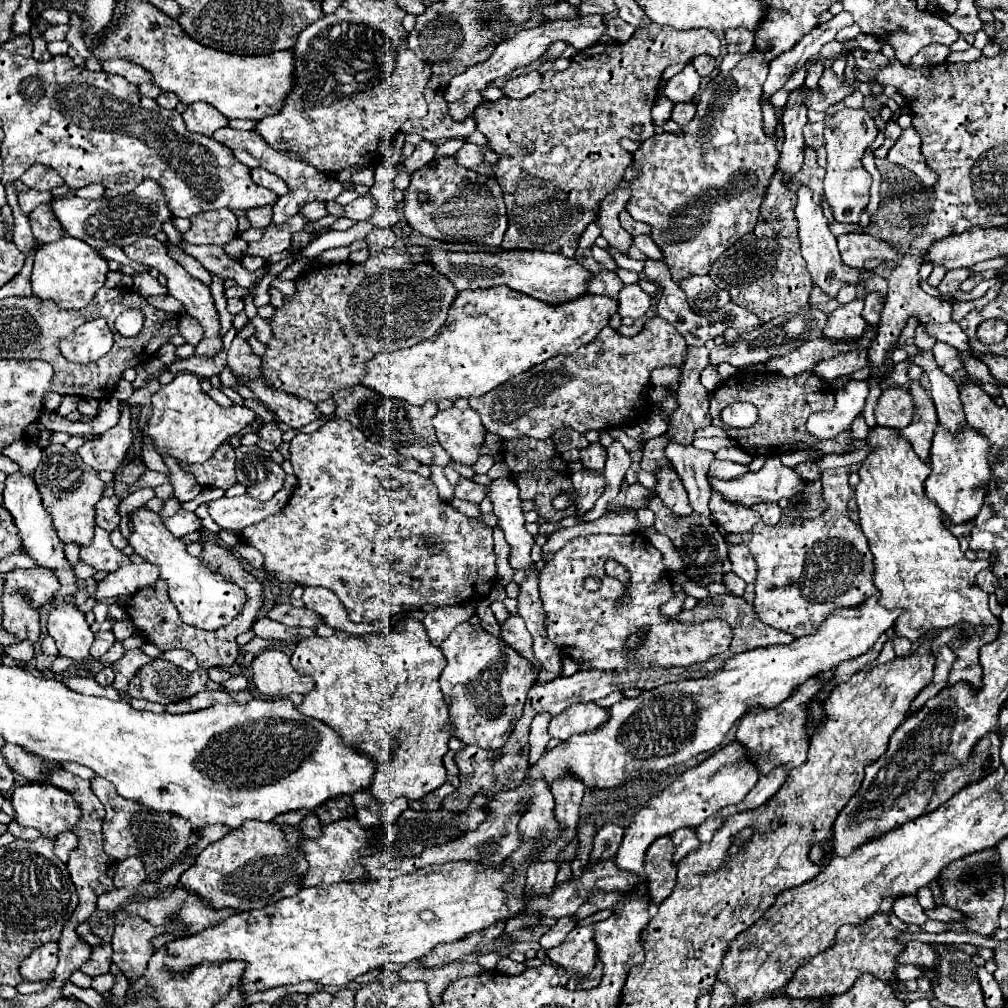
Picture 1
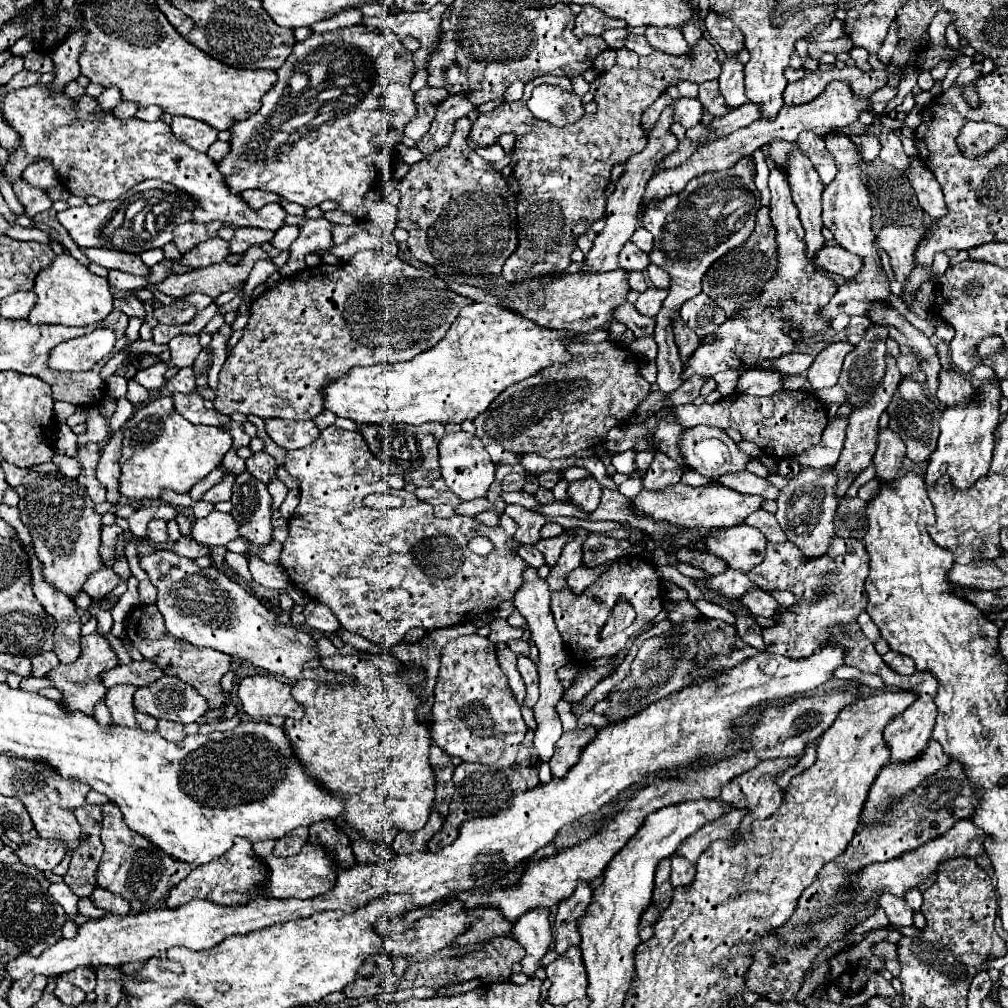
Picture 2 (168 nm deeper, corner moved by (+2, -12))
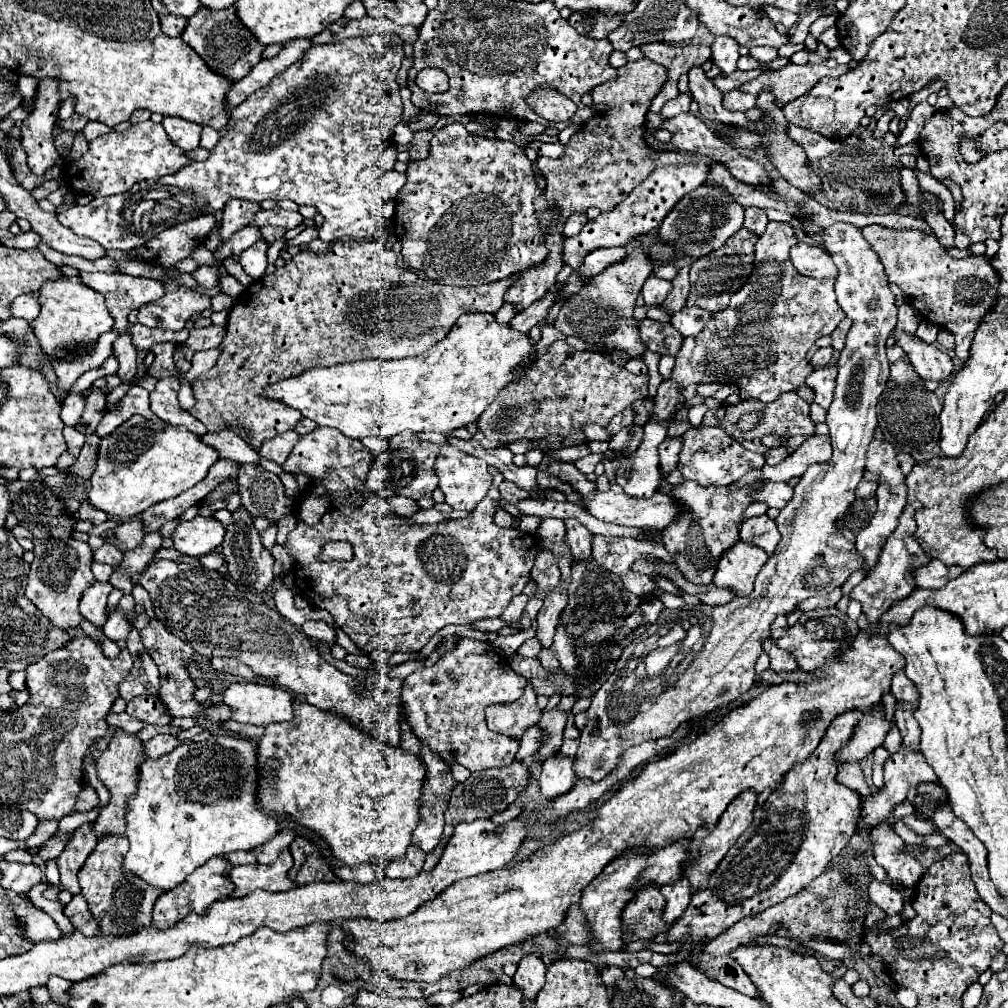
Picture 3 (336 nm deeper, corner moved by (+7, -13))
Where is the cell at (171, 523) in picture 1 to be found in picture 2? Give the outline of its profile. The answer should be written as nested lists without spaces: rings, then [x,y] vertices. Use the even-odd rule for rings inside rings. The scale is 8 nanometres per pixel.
[[[151,520],[151,522],[149,522],[149,530],[147,530],[147,538],[153,540],[155,544],[165,544],[165,542],[169,542],[167,522],[165,522],[165,520]]]

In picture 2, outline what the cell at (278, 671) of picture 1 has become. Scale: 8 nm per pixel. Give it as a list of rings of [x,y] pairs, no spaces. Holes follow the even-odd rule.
[[[271,674],[251,676],[239,682],[239,702],[241,710],[251,716],[251,720],[269,718],[273,714],[301,718],[305,710],[291,696],[291,684],[277,680]]]

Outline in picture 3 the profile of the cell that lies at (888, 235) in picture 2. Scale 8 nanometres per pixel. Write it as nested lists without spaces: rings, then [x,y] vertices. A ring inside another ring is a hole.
[[[870,225],[862,229],[862,237],[870,243],[870,247],[874,249],[874,253],[878,255],[880,263],[884,265],[884,273],[888,277],[890,283],[896,283],[904,295],[910,299],[910,305],[928,321],[940,325],[942,329],[950,331],[956,337],[956,357],[964,363],[968,359],[970,353],[970,345],[974,339],[974,331],[978,327],[978,323],[982,321],[982,317],[994,307],[996,303],[996,285],[998,285],[998,273],[994,271],[994,267],[990,265],[990,259],[986,259],[984,255],[970,255],[966,259],[952,259],[942,245],[938,243],[938,239],[934,235],[924,235],[918,229],[908,229],[908,231],[892,231],[880,225]]]

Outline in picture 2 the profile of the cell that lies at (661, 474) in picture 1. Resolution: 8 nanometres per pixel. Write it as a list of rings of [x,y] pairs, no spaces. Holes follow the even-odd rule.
[[[657,452],[643,478],[645,490],[653,490],[653,492],[665,490],[669,484],[677,484],[681,480],[681,474],[683,474],[683,470],[677,462],[669,460],[665,454]]]

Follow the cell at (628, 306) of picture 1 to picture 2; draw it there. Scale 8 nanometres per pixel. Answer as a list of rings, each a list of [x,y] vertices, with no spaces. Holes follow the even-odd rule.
[[[647,288],[635,302],[637,312],[641,312],[643,316],[657,316],[663,300],[667,296],[667,290],[657,290],[657,288]]]

